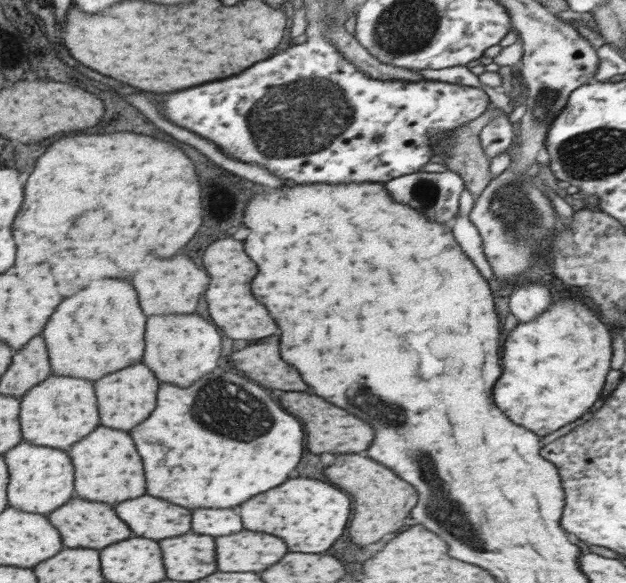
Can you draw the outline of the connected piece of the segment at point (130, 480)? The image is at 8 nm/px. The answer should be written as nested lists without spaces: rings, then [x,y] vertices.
[[[99,424],[84,440],[80,440],[66,451],[72,458],[73,465],[78,465],[78,497],[86,497],[86,501],[102,501],[116,507],[122,501],[144,495],[142,461],[128,433]]]

